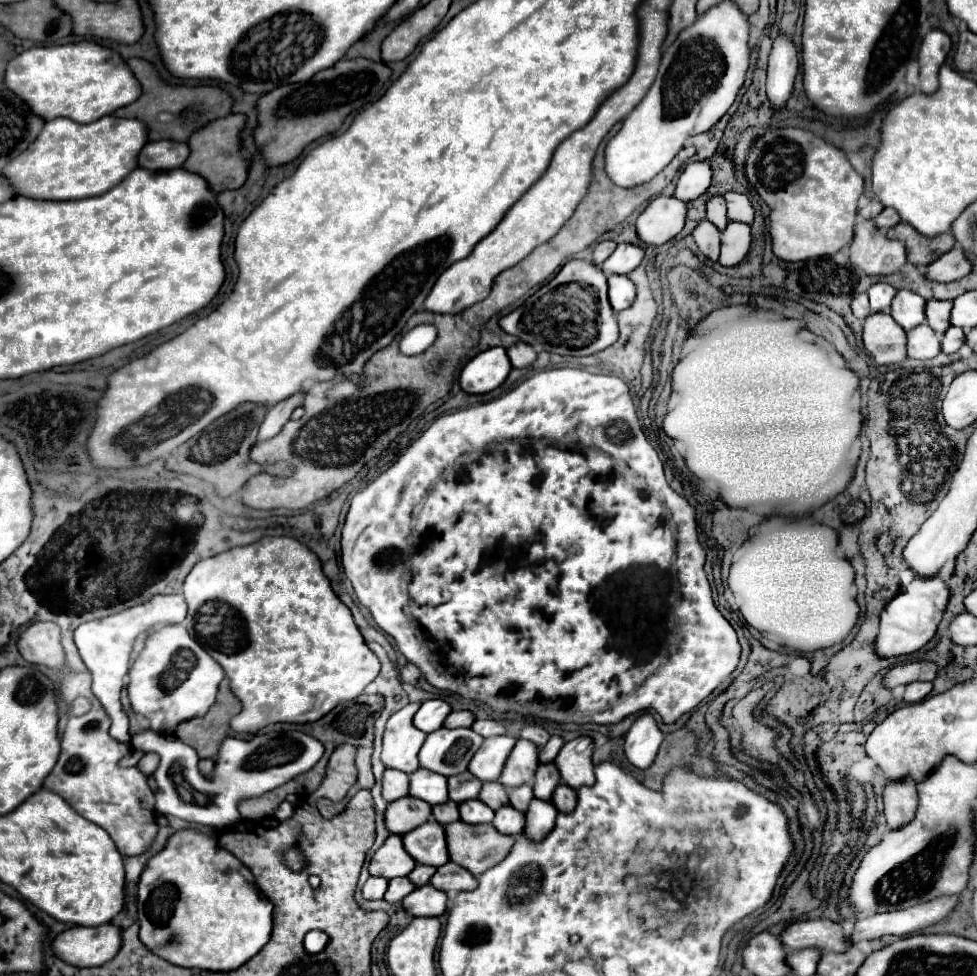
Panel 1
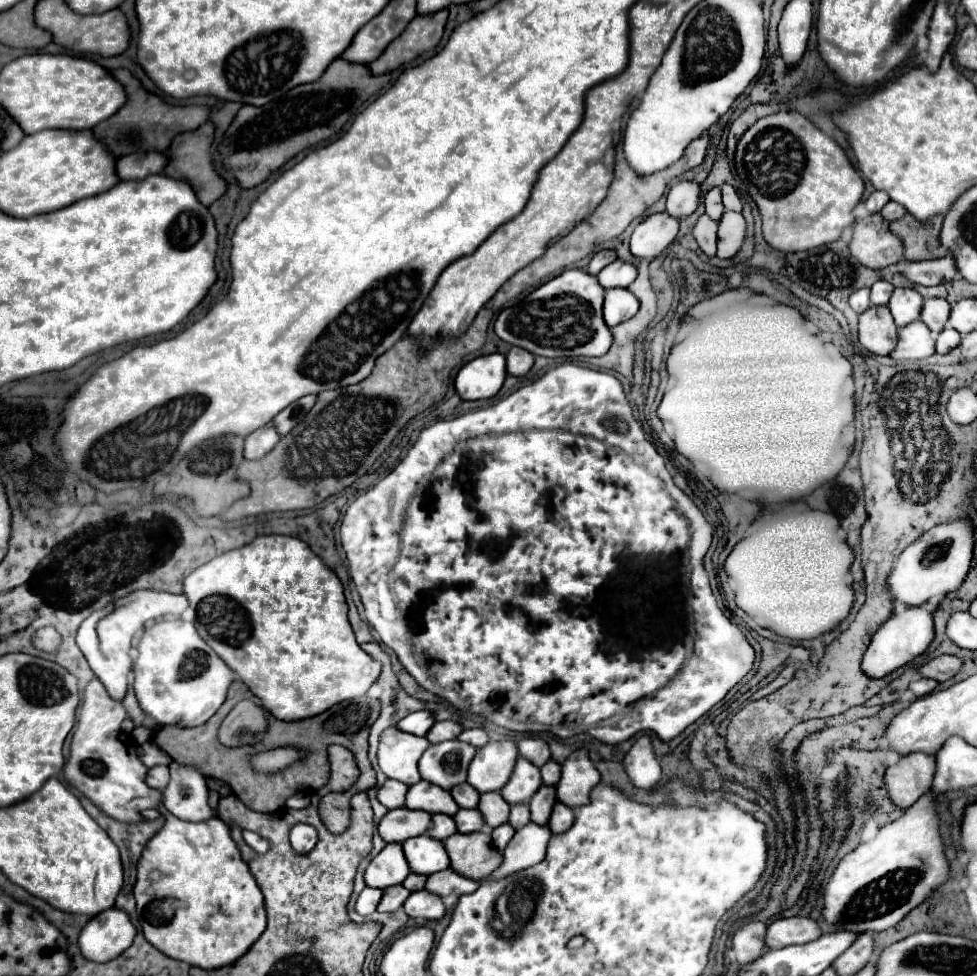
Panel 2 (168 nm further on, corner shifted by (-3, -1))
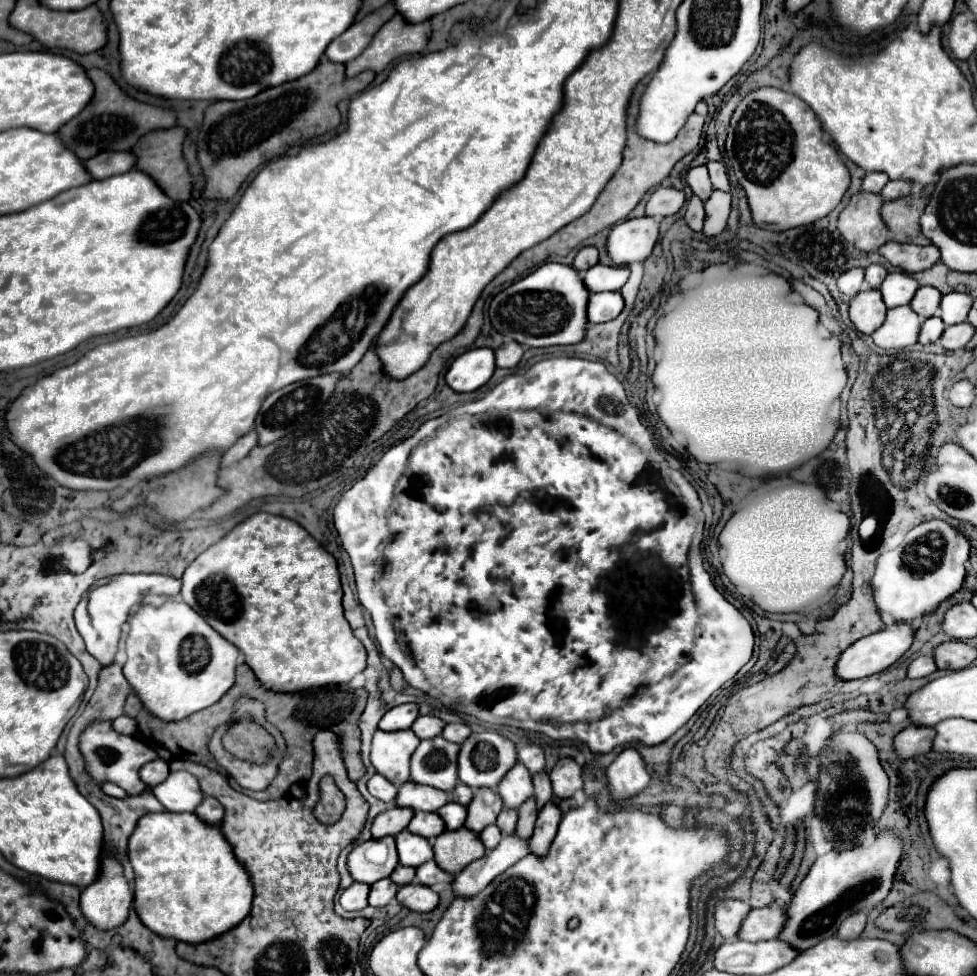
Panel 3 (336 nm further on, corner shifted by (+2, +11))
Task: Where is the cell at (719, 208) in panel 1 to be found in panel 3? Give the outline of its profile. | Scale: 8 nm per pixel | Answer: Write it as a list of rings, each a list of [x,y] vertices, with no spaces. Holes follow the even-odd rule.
[[[699,165],[699,167],[691,167],[687,171],[687,177],[685,177],[687,185],[691,187],[691,191],[701,199],[701,201],[707,201],[713,187],[711,187],[711,181],[709,181],[709,173],[705,169],[705,165]]]

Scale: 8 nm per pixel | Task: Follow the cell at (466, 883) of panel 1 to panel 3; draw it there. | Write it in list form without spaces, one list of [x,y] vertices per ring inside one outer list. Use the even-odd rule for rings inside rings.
[[[427,861],[425,865],[417,867],[415,879],[417,879],[417,883],[431,887],[431,885],[435,885],[435,883],[451,883],[451,881],[453,881],[453,875],[445,873],[443,869],[439,869],[435,861]]]

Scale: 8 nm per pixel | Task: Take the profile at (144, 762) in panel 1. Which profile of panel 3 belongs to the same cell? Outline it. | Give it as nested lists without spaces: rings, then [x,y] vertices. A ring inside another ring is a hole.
[[[155,759],[155,761],[147,763],[147,765],[139,771],[139,775],[141,775],[141,779],[143,779],[143,783],[145,783],[147,787],[155,787],[155,785],[159,785],[161,781],[165,781],[165,777],[169,777],[169,765],[167,765],[167,761],[163,761],[163,759]]]

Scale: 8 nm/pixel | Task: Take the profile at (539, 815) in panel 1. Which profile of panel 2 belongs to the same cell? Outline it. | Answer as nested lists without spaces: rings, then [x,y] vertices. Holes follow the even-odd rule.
[[[532,821],[526,823],[504,849],[504,861],[490,877],[506,877],[510,873],[518,873],[534,863],[540,863],[546,857],[546,845],[552,833],[548,825],[534,825]]]

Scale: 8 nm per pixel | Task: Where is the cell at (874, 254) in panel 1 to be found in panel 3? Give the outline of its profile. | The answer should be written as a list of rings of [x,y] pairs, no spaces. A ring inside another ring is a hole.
[[[859,191],[851,195],[849,205],[839,213],[837,229],[861,251],[875,251],[887,243],[887,227],[881,219],[883,197]]]

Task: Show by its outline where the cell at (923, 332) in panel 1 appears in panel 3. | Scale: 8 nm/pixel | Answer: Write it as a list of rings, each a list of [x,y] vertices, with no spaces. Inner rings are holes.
[[[909,305],[887,309],[885,323],[871,333],[873,343],[881,349],[903,349],[917,343],[923,317],[917,317]]]

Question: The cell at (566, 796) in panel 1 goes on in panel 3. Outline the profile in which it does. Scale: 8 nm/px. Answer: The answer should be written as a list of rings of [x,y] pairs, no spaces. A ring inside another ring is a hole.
[[[547,803],[535,821],[535,831],[529,839],[529,853],[545,857],[549,851],[549,845],[557,833],[557,825],[561,821],[561,811],[557,805]]]

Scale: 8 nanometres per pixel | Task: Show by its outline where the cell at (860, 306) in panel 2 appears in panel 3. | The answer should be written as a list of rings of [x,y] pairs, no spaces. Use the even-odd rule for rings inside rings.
[[[857,267],[855,269],[849,269],[849,273],[843,273],[839,277],[837,285],[839,285],[839,291],[841,293],[845,293],[849,297],[857,295],[865,287],[865,283],[863,283],[863,269],[857,269]]]

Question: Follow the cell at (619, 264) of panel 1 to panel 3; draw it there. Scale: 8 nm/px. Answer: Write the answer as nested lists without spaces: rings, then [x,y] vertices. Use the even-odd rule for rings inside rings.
[[[595,265],[591,267],[583,283],[589,293],[603,293],[603,291],[619,291],[629,277],[627,267],[607,267],[607,265]]]

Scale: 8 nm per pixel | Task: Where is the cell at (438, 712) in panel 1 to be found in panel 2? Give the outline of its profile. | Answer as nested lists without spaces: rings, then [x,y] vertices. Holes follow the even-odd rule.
[[[422,709],[422,711],[410,713],[408,717],[404,717],[398,723],[398,729],[406,731],[406,733],[414,733],[414,735],[426,735],[434,723],[436,723],[436,715],[432,711]]]

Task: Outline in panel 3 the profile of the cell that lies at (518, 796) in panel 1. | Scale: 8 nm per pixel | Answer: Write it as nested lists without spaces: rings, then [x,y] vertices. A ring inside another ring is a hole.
[[[503,809],[497,817],[497,827],[501,829],[503,835],[511,835],[515,831],[515,825],[517,825],[517,811],[513,809]]]

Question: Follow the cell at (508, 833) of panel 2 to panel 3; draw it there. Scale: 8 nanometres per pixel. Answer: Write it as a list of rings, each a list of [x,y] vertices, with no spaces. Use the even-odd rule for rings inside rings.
[[[489,825],[489,827],[483,829],[483,833],[479,835],[479,839],[483,841],[485,849],[491,851],[491,849],[495,849],[495,847],[499,845],[499,841],[501,841],[501,831],[499,831],[497,825]]]

